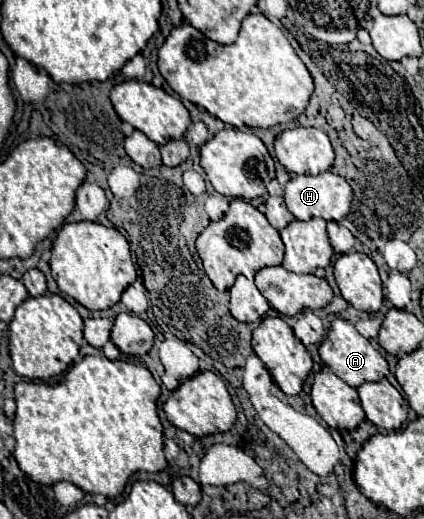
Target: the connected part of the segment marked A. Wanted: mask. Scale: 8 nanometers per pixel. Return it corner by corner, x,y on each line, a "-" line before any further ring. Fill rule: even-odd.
334,320
326,340
320,344
320,358
322,362
344,382
358,388
364,382
378,382
388,376
388,362
386,358
348,322
348,320

